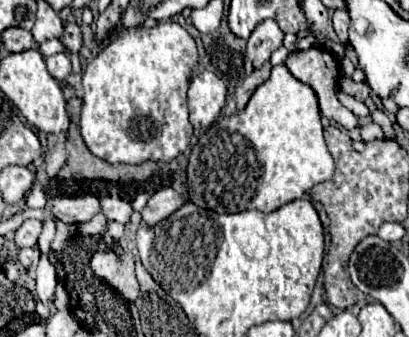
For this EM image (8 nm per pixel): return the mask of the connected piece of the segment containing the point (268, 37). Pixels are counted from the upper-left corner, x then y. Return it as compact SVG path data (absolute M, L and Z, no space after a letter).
M276 20L260 22L247 40L244 59L250 62L253 69L259 69L264 62L270 60L272 52L282 46L284 32L276 24Z

